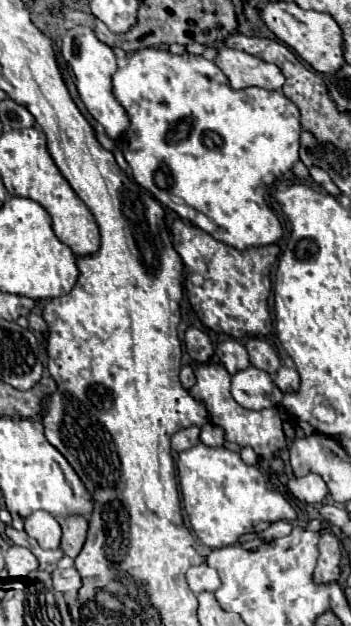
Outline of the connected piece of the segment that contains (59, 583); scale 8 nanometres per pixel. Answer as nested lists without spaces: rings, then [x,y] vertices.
[[[56,568],[52,572],[52,580],[54,580],[54,590],[66,594],[66,596],[76,596],[82,582],[80,582],[80,576],[78,576],[78,570],[76,568],[68,568],[68,570],[60,570]]]

